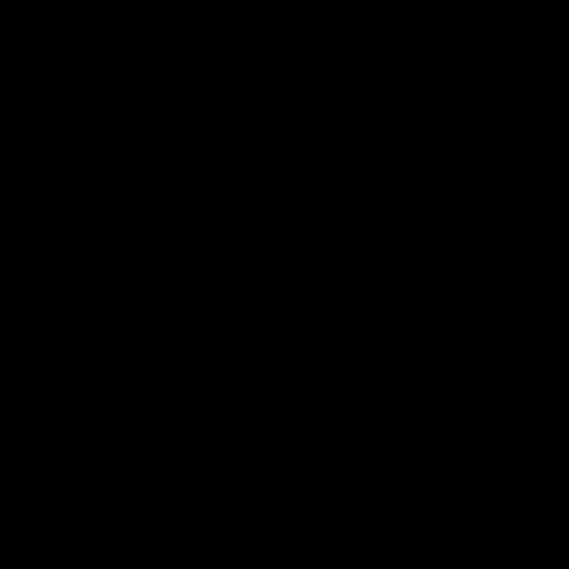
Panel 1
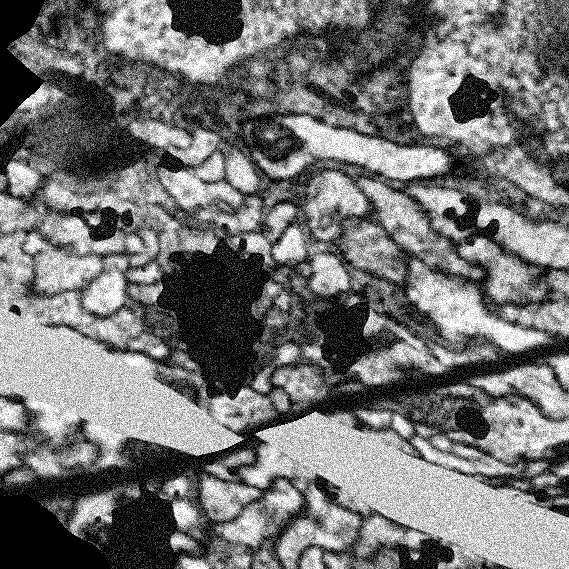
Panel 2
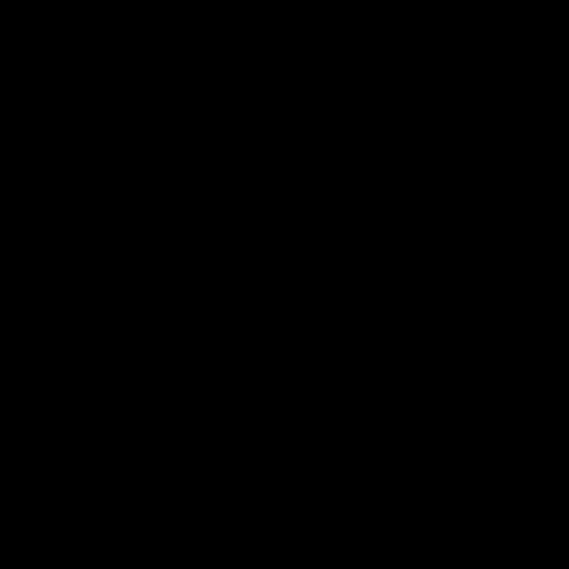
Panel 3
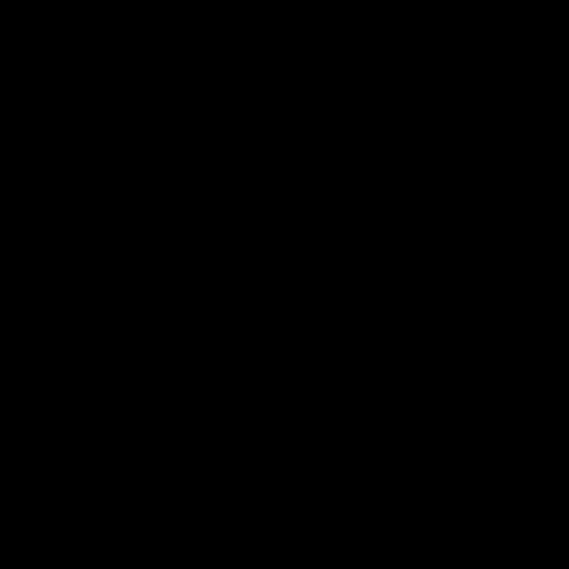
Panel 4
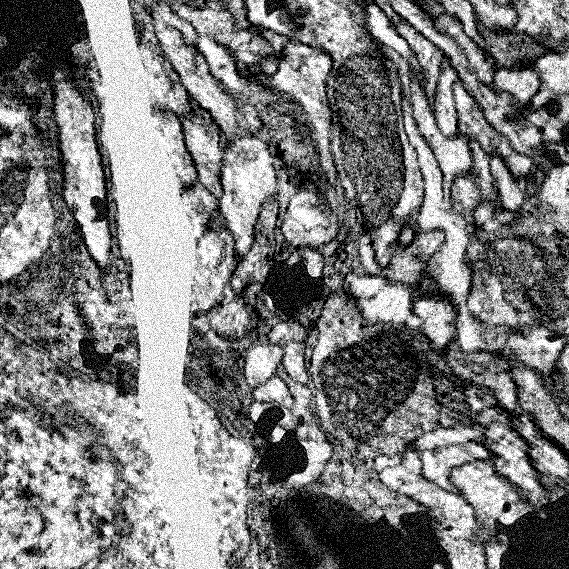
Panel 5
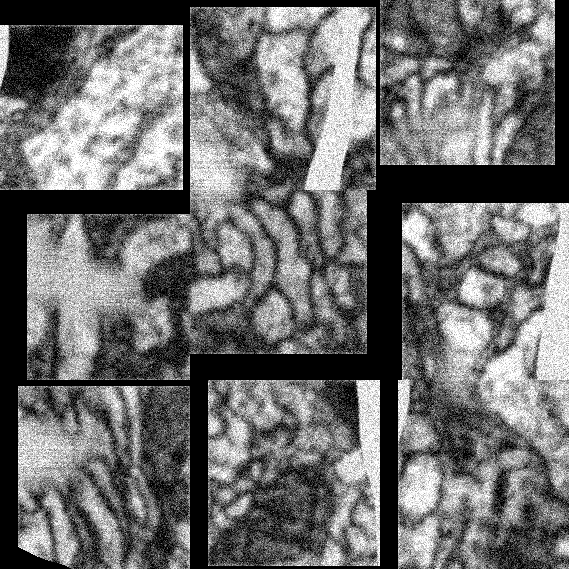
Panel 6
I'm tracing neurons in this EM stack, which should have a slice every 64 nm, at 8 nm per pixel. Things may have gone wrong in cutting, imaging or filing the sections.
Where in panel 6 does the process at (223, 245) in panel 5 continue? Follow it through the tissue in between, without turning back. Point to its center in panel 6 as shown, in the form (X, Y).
(420, 481)

